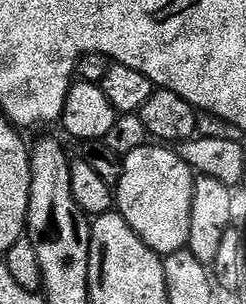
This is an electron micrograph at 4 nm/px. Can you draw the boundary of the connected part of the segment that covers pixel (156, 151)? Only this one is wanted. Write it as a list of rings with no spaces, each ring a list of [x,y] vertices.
[[[159,143],[139,145],[123,157],[123,170],[114,190],[117,212],[155,253],[166,255],[187,248],[189,219],[193,215],[196,174],[174,148]]]

